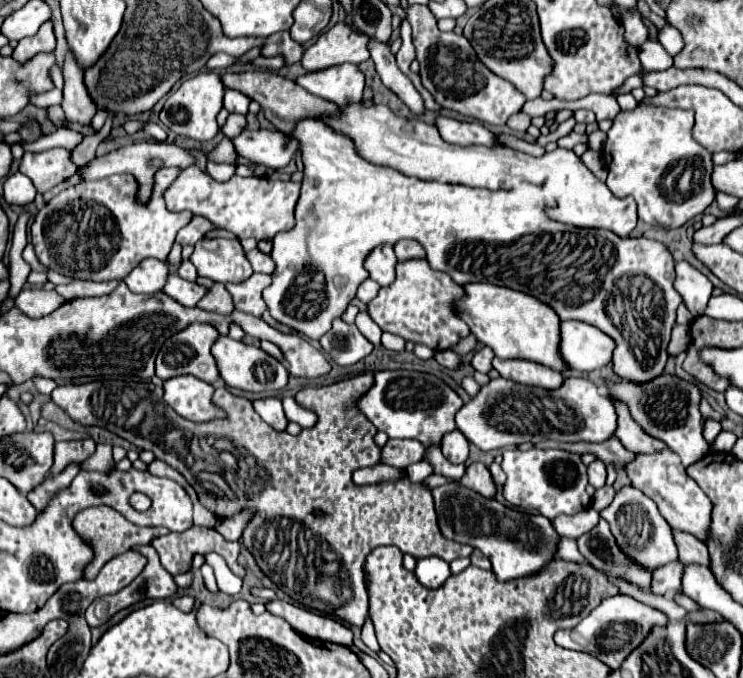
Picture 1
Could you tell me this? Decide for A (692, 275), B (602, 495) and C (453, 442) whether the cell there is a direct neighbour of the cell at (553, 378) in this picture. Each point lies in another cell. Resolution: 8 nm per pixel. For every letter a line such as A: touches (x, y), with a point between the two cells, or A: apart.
A: apart
B: apart
C: apart

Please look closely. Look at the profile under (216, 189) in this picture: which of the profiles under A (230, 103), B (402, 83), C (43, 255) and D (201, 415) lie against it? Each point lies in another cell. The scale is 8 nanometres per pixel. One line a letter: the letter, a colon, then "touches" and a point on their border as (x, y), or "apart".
A: apart
B: apart
C: touches (165, 202)
D: apart

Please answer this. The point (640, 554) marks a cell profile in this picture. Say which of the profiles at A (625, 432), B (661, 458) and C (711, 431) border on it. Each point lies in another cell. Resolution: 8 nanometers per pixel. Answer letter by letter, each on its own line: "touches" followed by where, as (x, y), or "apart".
A: apart
B: touches (655, 504)
C: apart

